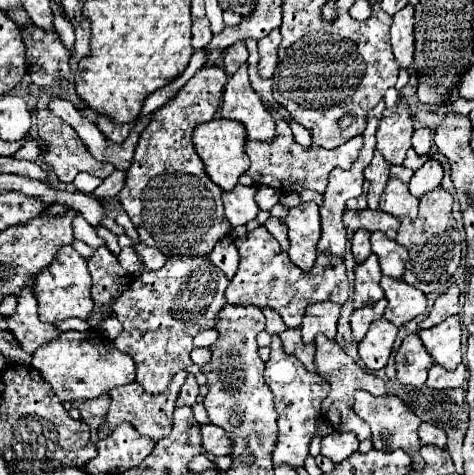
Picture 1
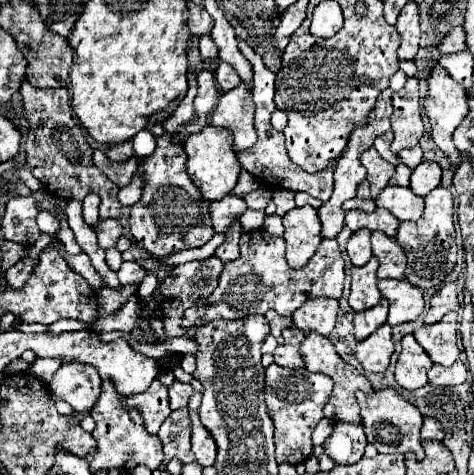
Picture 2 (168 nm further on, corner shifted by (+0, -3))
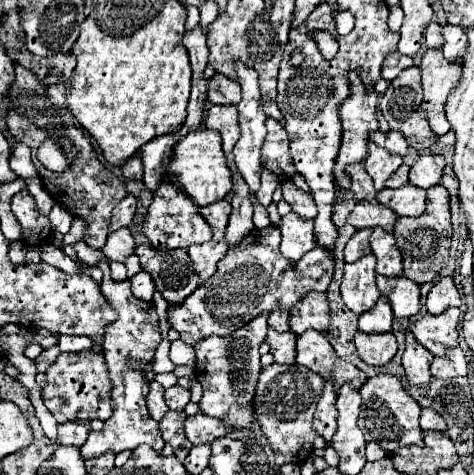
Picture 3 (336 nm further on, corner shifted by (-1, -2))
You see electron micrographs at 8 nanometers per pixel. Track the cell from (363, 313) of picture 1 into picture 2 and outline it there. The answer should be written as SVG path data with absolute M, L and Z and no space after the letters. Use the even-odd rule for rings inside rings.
M382 298L378 302L378 306L370 308L370 310L362 310L354 314L354 332L358 340L368 338L368 334L372 334L376 328L380 328L386 322L388 316L388 300Z

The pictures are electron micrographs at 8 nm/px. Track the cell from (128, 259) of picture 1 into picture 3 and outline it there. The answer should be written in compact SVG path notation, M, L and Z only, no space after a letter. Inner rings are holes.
M139 271L137 275L133 275L131 279L131 289L133 289L133 295L137 295L137 299L143 299L143 301L151 301L153 297L153 279L147 271Z

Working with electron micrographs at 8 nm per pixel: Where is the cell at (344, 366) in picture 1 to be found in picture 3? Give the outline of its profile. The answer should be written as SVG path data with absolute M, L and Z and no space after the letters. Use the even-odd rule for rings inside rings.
M309 329L297 339L297 363L305 365L307 369L319 373L323 379L333 381L335 393L341 389L341 385L351 383L355 389L359 389L367 377L361 369L357 369L351 363L345 363L337 357L331 343L321 331Z

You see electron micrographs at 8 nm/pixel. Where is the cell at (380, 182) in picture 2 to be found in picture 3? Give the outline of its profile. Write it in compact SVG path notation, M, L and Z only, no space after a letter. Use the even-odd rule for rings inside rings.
M369 141L369 155L365 159L365 169L371 175L375 189L381 191L385 187L385 181L391 177L391 173L397 171L397 167L403 163L399 155L393 155L381 147L377 147L373 141Z

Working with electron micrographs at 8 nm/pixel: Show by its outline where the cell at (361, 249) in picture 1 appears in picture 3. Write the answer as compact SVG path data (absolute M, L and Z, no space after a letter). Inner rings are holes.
M359 229L359 231L355 231L355 235L347 241L347 245L345 245L345 261L347 261L347 263L355 263L355 261L359 261L363 255L369 255L369 253L371 253L369 235L371 235L371 229Z

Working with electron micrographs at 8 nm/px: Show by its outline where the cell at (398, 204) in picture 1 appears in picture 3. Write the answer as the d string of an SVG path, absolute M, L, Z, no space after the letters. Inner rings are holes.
M407 183L399 189L383 189L377 193L377 201L393 209L399 217L419 217L425 211L425 191Z

